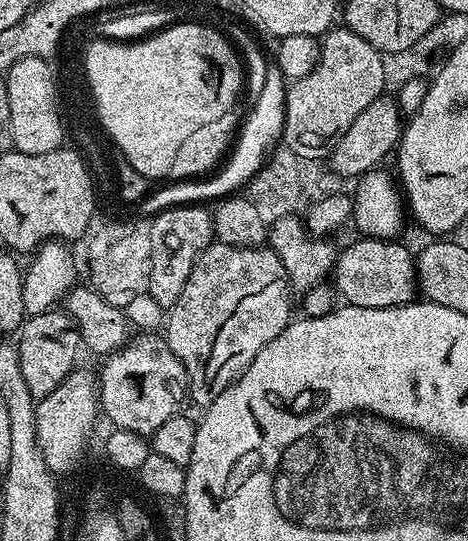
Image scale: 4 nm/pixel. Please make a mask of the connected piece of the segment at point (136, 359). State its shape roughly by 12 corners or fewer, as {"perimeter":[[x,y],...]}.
{"perimeter":[[161,335],[104,358],[99,405],[113,429],[152,435],[187,401]]}

